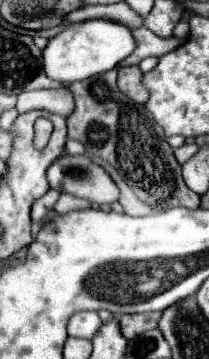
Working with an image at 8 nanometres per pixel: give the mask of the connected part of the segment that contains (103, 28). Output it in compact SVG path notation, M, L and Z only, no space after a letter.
M105 19L83 21L67 27L57 37L49 39L43 51L43 69L49 79L69 87L75 81L83 81L87 77L113 69L119 61L129 57L133 49L135 49L135 39L131 35L131 29L127 29L125 25L111 23Z

